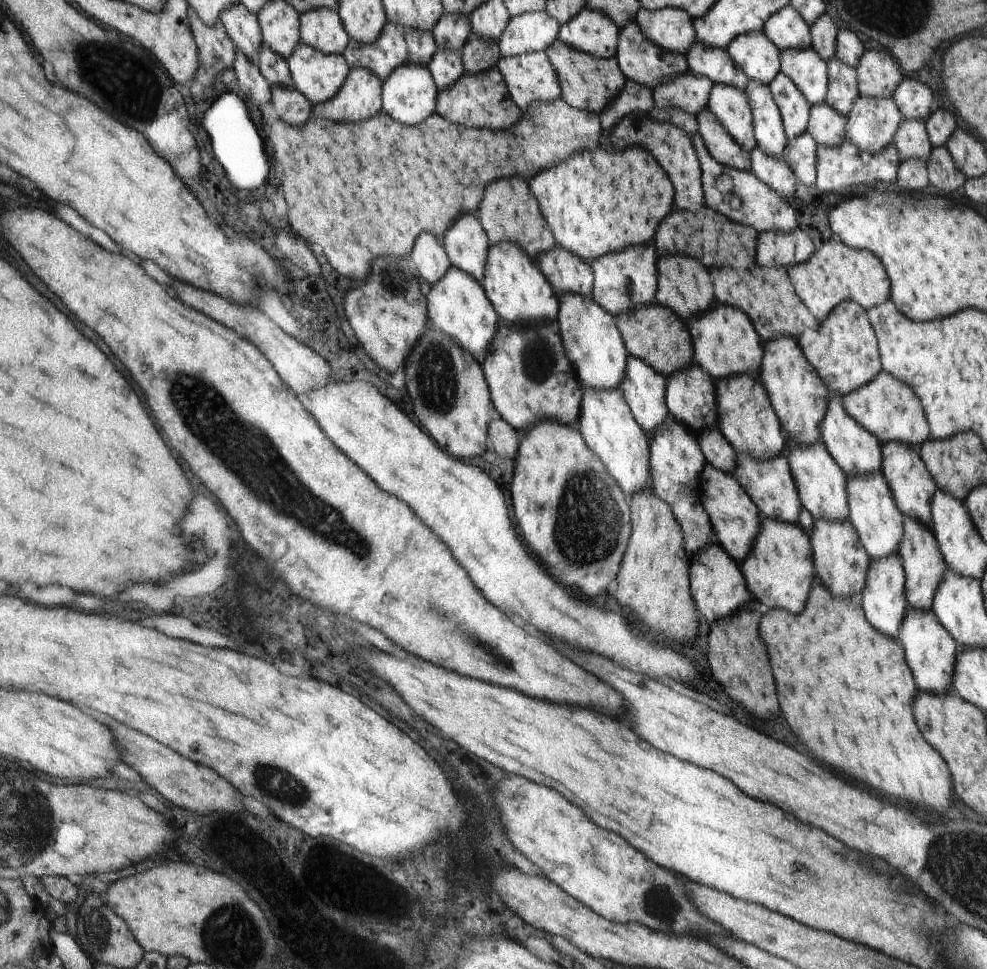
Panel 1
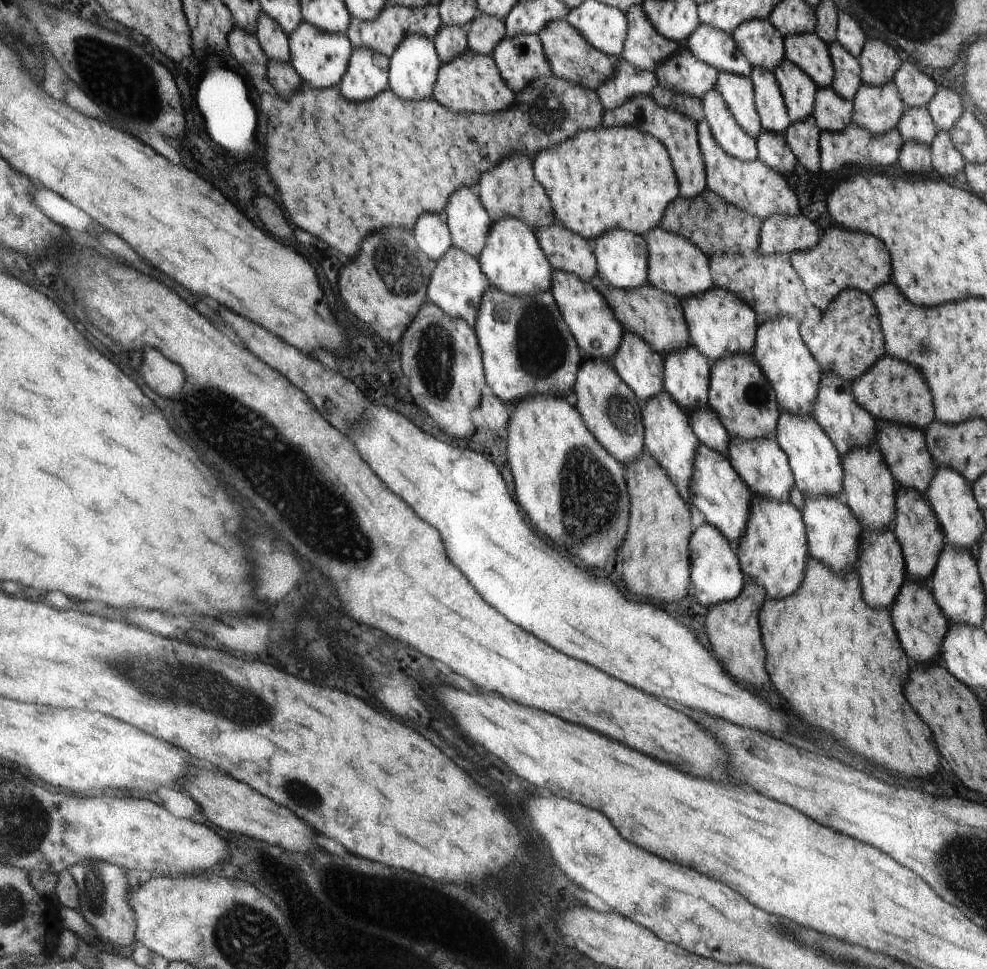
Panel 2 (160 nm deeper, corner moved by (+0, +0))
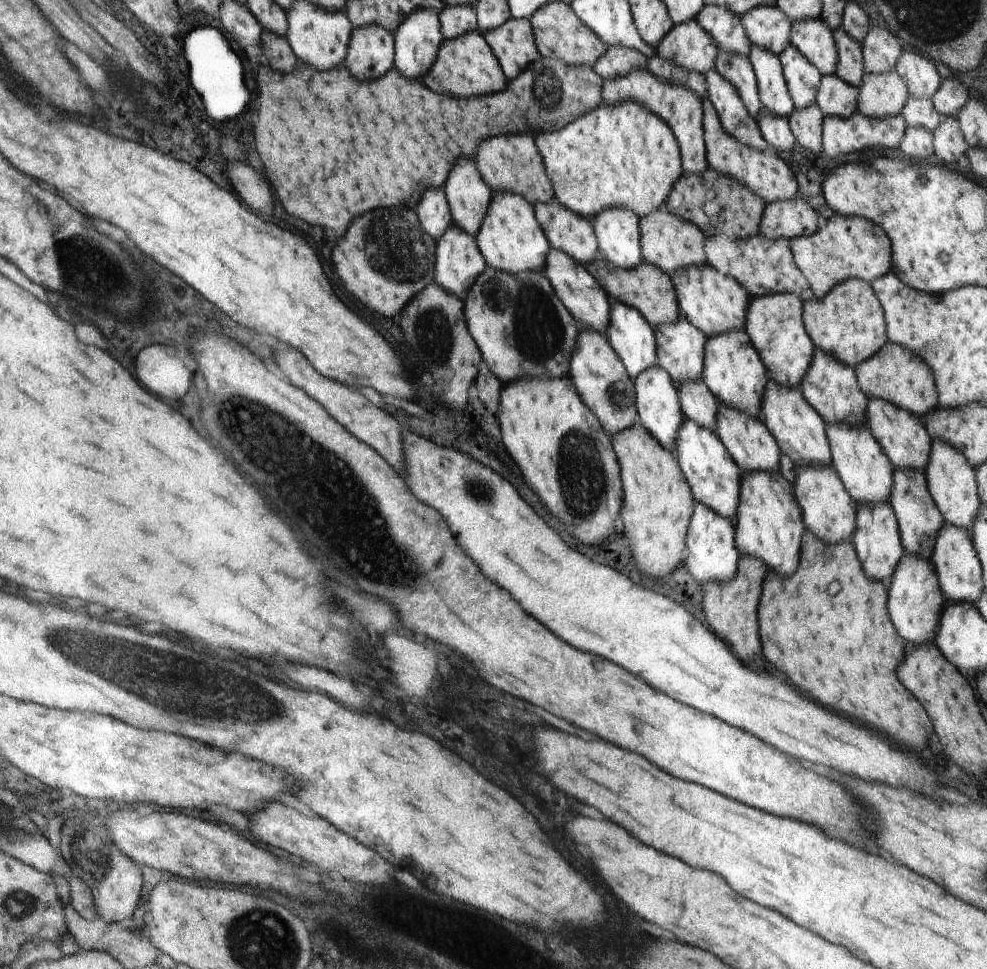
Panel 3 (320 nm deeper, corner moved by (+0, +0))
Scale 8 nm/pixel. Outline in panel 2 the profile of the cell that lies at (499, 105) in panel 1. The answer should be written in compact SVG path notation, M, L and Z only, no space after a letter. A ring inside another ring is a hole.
M467 48L466 52L458 54L448 64L441 65L441 70L437 76L437 84L434 85L433 98L437 99L438 104L442 104L452 112L484 114L508 109L517 96L515 91L510 90L508 83L504 80L504 76L498 70L497 63L494 62L491 56L476 54L476 52L470 52L470 48Z

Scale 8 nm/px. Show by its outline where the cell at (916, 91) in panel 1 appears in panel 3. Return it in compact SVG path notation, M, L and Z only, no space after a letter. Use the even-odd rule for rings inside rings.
M908 48L897 62L896 72L905 79L909 96L914 98L931 98L940 86L940 76L934 64Z

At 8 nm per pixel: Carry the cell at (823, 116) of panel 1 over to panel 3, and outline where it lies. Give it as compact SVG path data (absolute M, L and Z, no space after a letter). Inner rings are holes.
M836 73L821 77L815 103L822 116L834 118L850 118L857 111L859 88L840 80Z

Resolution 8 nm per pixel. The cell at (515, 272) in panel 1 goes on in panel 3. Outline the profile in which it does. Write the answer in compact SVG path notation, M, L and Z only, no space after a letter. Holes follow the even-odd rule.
M492 191L488 212L476 234L477 245L485 257L487 266L510 274L524 271L544 271L551 249L549 240L535 217L533 204L512 191Z

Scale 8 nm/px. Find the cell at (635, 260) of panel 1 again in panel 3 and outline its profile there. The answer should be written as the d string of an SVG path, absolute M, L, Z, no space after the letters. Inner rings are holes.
M610 206L594 218L599 256L612 267L631 269L644 260L641 253L641 219L632 210Z

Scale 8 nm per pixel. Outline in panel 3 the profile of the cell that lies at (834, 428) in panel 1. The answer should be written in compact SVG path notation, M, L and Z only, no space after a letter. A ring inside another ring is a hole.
M817 349L804 381L800 384L804 397L821 415L826 424L845 422L849 425L866 425L868 396L859 386L856 369L835 359L832 355Z

